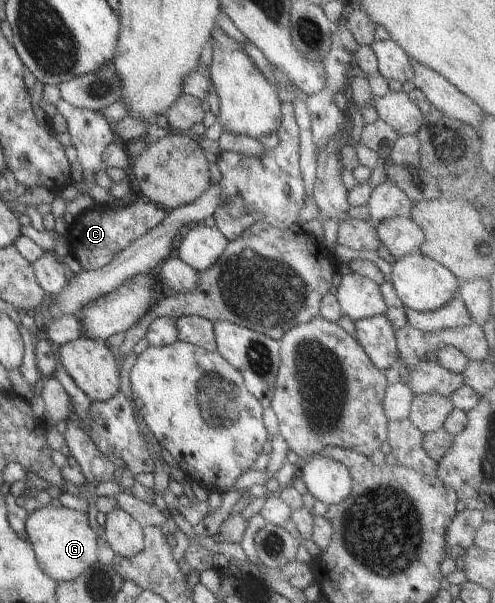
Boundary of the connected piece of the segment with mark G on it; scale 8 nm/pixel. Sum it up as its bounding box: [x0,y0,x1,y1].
[24,506,96,581]

